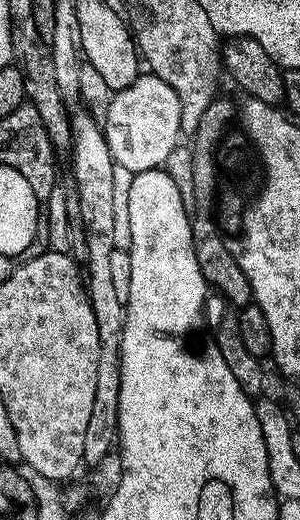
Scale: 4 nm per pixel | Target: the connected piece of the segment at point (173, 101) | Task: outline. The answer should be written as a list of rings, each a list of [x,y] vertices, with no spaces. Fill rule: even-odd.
[[[150,71],[144,72],[129,87],[118,90],[106,102],[106,109],[107,118],[102,119],[101,128],[116,166],[130,169],[132,174],[166,166],[169,151],[180,144],[183,128],[181,99],[165,79]]]

